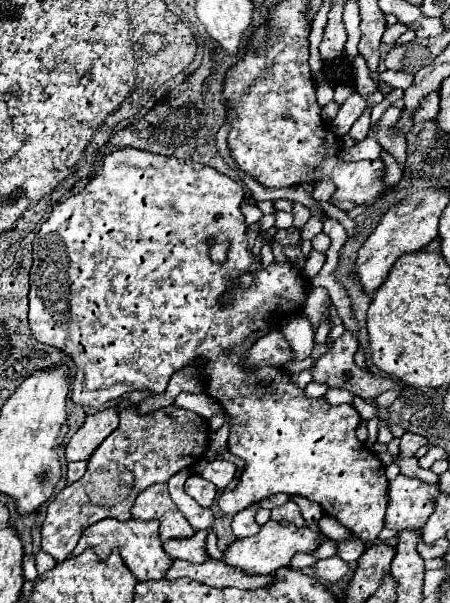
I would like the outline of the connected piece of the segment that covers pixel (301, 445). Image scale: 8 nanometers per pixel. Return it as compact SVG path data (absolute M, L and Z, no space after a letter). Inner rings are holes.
M132 146L112 152L110 156L106 156L102 172L80 194L76 194L76 196L68 198L66 202L58 204L52 210L50 218L40 226L40 230L34 236L34 252L32 252L34 254L34 264L32 264L32 270L30 270L30 296L28 296L30 298L30 312L28 312L30 328L32 328L34 336L36 336L36 340L64 350L76 362L76 380L72 384L72 400L74 400L74 404L80 404L80 406L100 408L106 402L120 398L124 392L144 390L144 388L156 392L156 394L162 394L166 390L166 384L168 384L170 376L176 370L180 370L180 368L184 368L184 366L188 366L192 362L198 362L198 364L210 362L210 374L204 374L204 378L206 378L204 388L212 394L212 398L216 402L220 402L220 406L226 410L226 414L230 414L232 420L234 420L232 428L230 428L228 450L246 460L246 466L244 466L244 472L242 472L242 476L238 480L238 486L234 490L222 492L218 496L216 504L218 504L220 512L234 516L240 510L244 510L244 508L248 508L252 504L258 504L260 500L264 500L264 498L268 498L272 494L278 494L278 492L284 492L284 494L290 494L290 496L300 494L300 496L306 496L306 498L318 502L328 516L332 516L340 524L344 524L354 536L362 538L364 542L374 542L378 538L380 530L384 528L384 512L386 512L386 504L388 504L388 478L384 474L386 466L376 458L376 454L370 448L362 448L364 444L356 438L356 428L362 422L358 410L352 404L330 406L324 398L306 398L304 392L292 384L292 380L290 380L290 376L288 376L288 372L284 368L260 368L260 370L252 370L252 372L240 368L242 358L246 356L248 348L254 344L254 340L246 340L246 338L256 330L264 330L270 322L276 320L278 298L288 298L288 300L296 302L298 304L296 314L302 314L304 300L308 296L306 284L302 280L302 272L298 272L294 266L270 264L268 268L262 268L260 260L254 254L250 254L248 238L246 238L246 222L244 222L244 216L240 212L242 200L244 200L242 186L238 182L234 182L232 178L228 178L226 174L214 170L212 166L204 166L204 164L194 162L194 160L180 160L180 158L174 158L174 156L154 154L154 152L148 152L148 150L132 148ZM224 240L228 240L228 260L220 266L220 264L210 260L210 250L212 250L214 244L224 242ZM240 272L254 272L256 274L256 284L250 290L240 288L240 284L238 284L238 274ZM230 286L232 286L234 298L228 302L228 306L220 308L218 300Z

